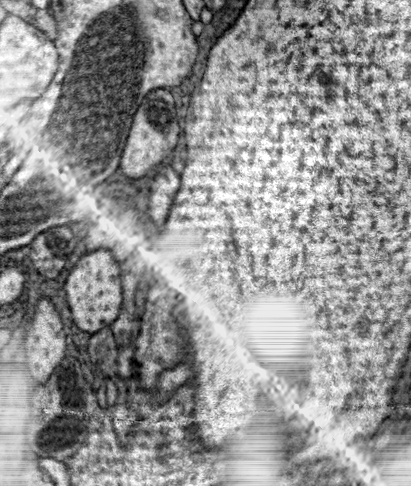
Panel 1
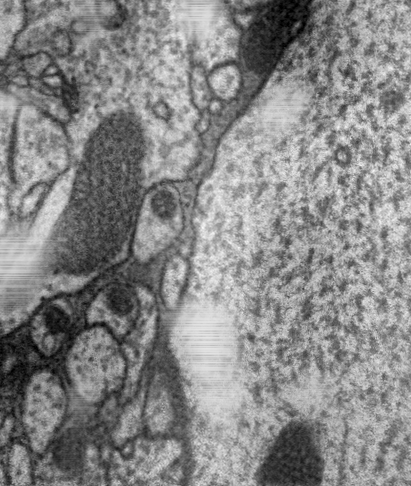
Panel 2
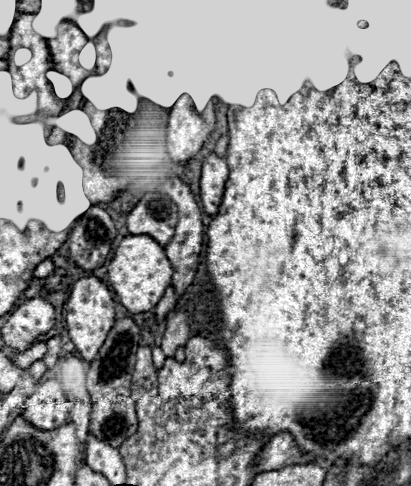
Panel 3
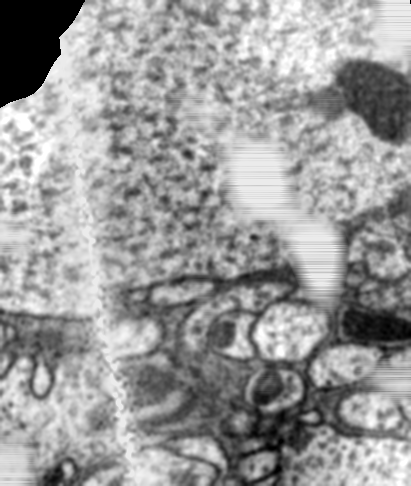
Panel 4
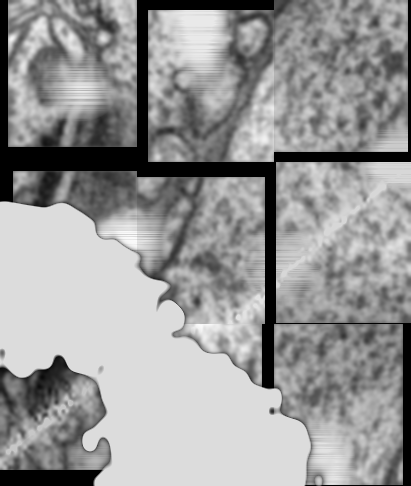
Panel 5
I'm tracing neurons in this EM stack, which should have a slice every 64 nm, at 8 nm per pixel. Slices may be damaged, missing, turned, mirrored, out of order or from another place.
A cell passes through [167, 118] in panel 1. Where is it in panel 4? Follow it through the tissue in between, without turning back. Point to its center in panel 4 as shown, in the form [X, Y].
[127, 336]

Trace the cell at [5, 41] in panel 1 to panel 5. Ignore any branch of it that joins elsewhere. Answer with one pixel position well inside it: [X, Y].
[69, 40]

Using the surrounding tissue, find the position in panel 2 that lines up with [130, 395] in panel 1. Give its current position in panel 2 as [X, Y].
[134, 462]

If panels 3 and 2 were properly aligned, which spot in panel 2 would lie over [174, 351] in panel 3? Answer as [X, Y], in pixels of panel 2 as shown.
[123, 442]

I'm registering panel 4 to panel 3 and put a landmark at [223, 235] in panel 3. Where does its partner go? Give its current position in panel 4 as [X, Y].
[236, 261]

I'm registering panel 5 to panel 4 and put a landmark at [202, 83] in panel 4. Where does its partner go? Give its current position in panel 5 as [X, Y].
[393, 312]

